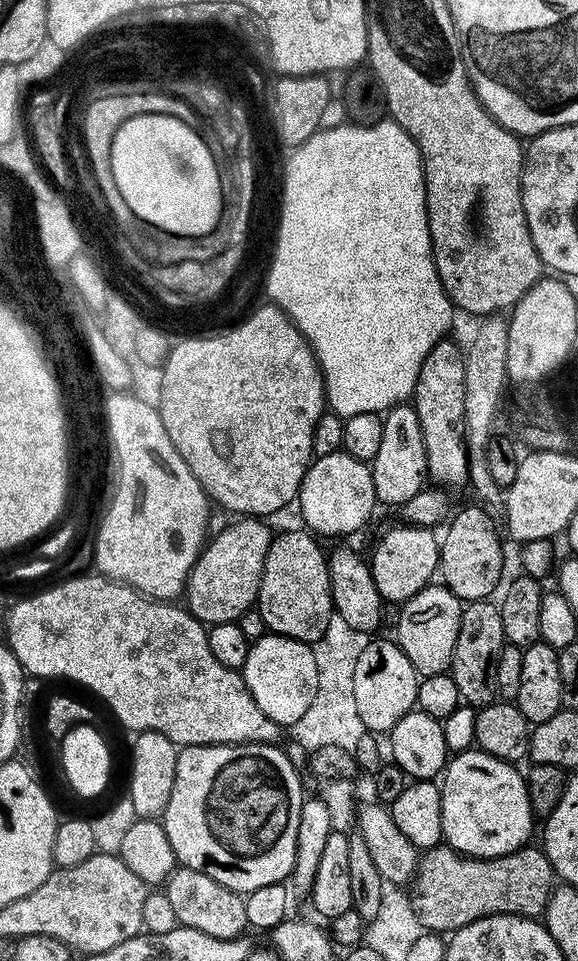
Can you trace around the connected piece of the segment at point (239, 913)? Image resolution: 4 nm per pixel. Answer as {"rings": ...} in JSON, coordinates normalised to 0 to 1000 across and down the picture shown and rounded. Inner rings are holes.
{"rings":[[[306,902],[291,919],[282,921],[280,927],[294,934],[306,963],[334,965],[336,968],[363,972],[369,976],[394,978],[420,975],[426,970],[422,966],[431,965],[422,942],[424,933],[417,929],[370,918],[370,914],[356,914],[356,909],[343,905]]]}

